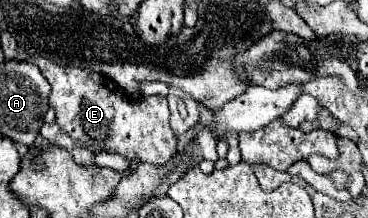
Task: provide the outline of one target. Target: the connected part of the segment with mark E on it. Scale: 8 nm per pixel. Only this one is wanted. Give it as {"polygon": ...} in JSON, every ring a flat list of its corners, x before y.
{"polygon":[[18,52,16,60,34,62,52,84,50,106,56,110,56,124,66,130,78,144,84,144,94,154,110,152,126,160,138,160,154,166,168,162,176,150,176,134,168,124,168,102,164,96,140,98,134,102,110,78,72,66,58,66,48,58,28,56]]}

